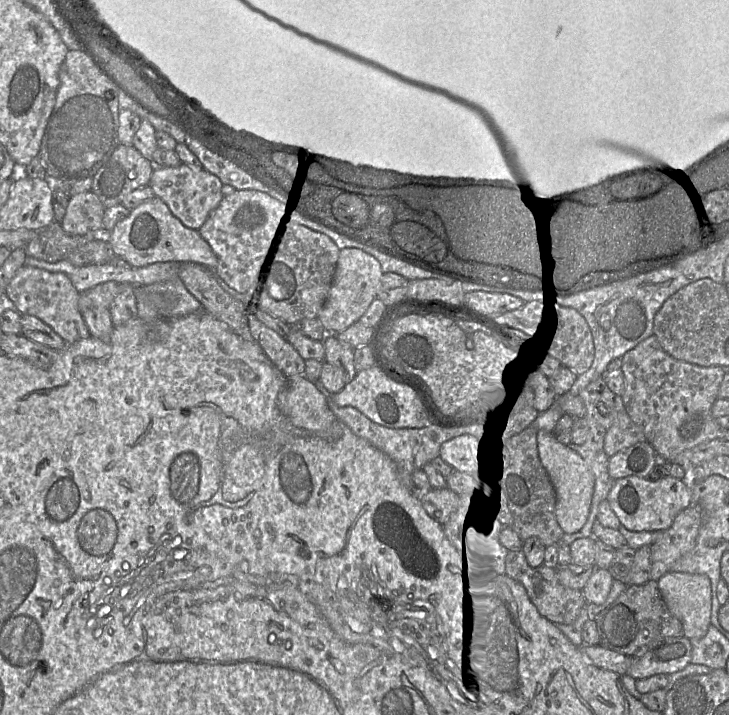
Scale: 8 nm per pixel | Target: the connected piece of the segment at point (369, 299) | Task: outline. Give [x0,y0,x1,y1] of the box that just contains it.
[318,249,383,334]

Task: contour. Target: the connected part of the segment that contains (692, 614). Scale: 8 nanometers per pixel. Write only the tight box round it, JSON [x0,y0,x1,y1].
[657,571,711,638]

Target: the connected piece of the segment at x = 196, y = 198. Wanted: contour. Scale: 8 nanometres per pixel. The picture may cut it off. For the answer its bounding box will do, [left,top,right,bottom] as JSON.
[149,163,224,230]

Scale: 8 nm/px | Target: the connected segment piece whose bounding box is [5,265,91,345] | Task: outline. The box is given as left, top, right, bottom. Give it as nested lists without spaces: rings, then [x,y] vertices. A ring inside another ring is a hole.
[[[24,265],[7,285],[5,294],[15,304],[17,312],[37,317],[61,336],[67,345],[91,336],[78,307],[81,293],[64,273]]]

